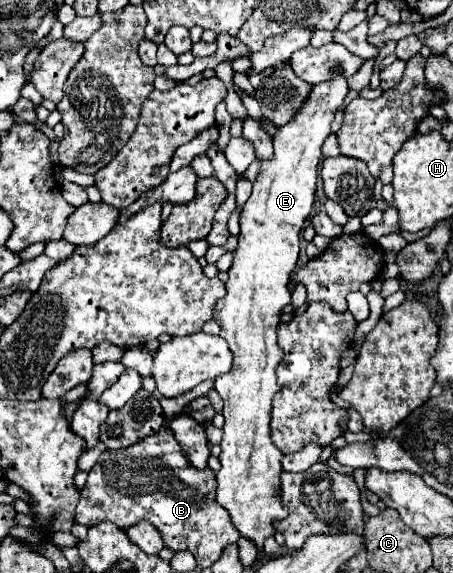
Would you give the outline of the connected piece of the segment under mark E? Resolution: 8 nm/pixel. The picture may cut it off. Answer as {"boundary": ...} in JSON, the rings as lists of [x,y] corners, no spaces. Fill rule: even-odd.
{"boundary":[[[339,67],[333,69],[333,77],[325,83],[313,85],[305,103],[301,109],[293,115],[293,119],[277,127],[277,133],[273,135],[273,147],[275,155],[273,161],[263,161],[259,175],[253,183],[253,193],[243,205],[241,211],[241,233],[239,233],[239,245],[233,253],[233,265],[229,269],[229,281],[227,295],[217,301],[215,305],[215,321],[221,327],[221,337],[229,343],[229,349],[235,357],[233,369],[229,373],[223,373],[215,379],[215,389],[223,399],[223,441],[221,441],[221,469],[217,473],[217,503],[225,507],[231,515],[233,525],[237,531],[253,541],[259,551],[263,551],[263,543],[267,537],[275,535],[275,521],[281,521],[287,517],[287,507],[281,501],[281,459],[283,453],[275,447],[271,439],[271,399],[281,389],[277,385],[275,369],[283,357],[279,345],[277,345],[277,325],[279,317],[285,305],[291,301],[289,291],[289,277],[297,265],[299,259],[299,231],[305,223],[305,219],[311,213],[313,199],[315,199],[315,183],[317,183],[317,165],[321,159],[321,145],[331,135],[331,121],[335,117],[335,111],[343,105],[345,95],[349,93],[347,77],[341,73]]]}

